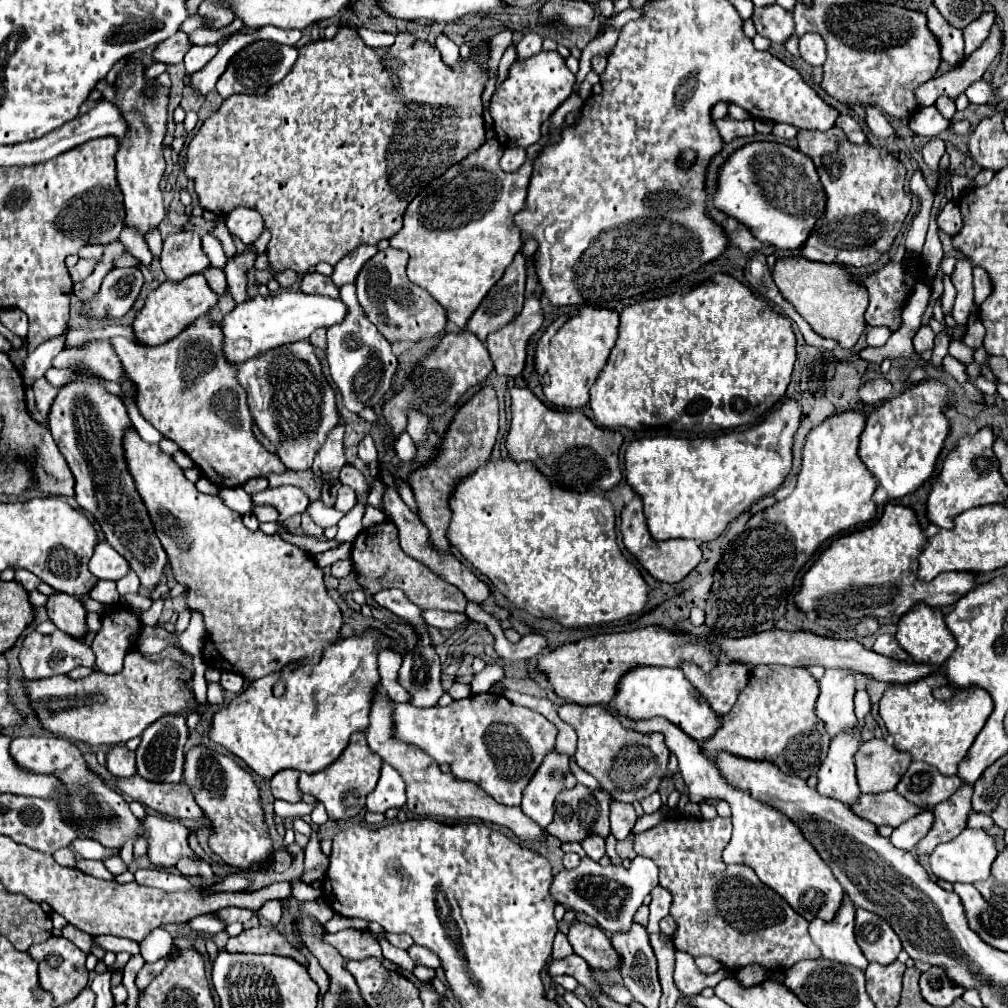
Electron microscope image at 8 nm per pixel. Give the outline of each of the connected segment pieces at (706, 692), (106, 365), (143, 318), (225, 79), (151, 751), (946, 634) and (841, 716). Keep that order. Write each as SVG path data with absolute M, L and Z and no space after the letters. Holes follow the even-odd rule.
M723 660L723 664L711 672L703 672L695 664L685 664L681 670L721 716L733 708L739 692L747 686L749 680L749 670L743 664L727 664L727 660Z
M89 340L75 348L65 348L53 360L55 368L85 368L101 378L121 382L123 366L113 348L105 340Z
M203 274L187 276L181 282L163 282L159 288L155 288L147 300L145 306L137 312L137 318L133 322L133 332L139 344L143 346L157 346L171 338L175 338L185 326L191 326L195 320L203 318L213 306L217 306L219 294L215 294Z
M269 41L253 42L232 58L227 70L217 82L217 92L223 98L229 98L231 94L239 94L239 92L243 92L243 94L263 94L273 84L277 84L279 80L283 80L289 74L295 60L297 60L297 48L293 48L293 46L273 44L273 42ZM268 49L269 54L261 54L261 52Z
M167 714L161 720L155 720L141 734L141 744L137 748L137 774L153 782L181 782L183 774L183 746L187 742L189 728L183 714Z
M917 602L907 614L901 616L901 620L897 624L895 638L909 652L913 662L931 664L931 666L943 666L947 662L947 658L951 656L951 652L957 648L955 638L951 636L951 632L945 626L943 612L937 610L937 608L931 608L923 602Z
M825 670L825 676L819 680L821 694L817 698L817 716L827 724L831 738L839 734L843 728L855 724L853 714L853 696L855 696L855 676L853 670Z

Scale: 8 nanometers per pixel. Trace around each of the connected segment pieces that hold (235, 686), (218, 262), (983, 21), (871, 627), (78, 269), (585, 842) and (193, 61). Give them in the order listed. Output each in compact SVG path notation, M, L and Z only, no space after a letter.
M221 672L221 686L227 692L241 692L243 688L243 676L241 674L233 674L233 672Z
M205 234L201 240L203 240L203 252L207 252L207 256L211 260L211 266L223 268L227 256L225 256L225 252L221 248L221 242L213 234Z
M985 12L981 18L977 18L975 22L971 22L971 24L963 30L967 56L969 56L971 52L975 52L975 50L983 44L983 40L989 36L989 28L991 28L993 22L995 22L995 12Z
M861 618L859 624L853 628L853 632L855 632L855 636L871 636L877 632L877 628L879 628L879 624L875 618Z
M79 260L77 266L69 270L73 283L85 280L93 272L93 266L95 266L95 260Z
M587 836L581 840L581 846L593 860L599 860L605 854L605 840L601 836Z
M193 46L185 54L185 70L187 70L187 74L193 74L193 72L201 70L215 54L217 54L217 46Z

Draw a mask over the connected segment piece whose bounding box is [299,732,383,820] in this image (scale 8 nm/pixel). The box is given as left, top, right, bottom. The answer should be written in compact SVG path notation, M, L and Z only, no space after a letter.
M357 732L351 736L349 746L345 748L343 756L339 756L339 760L335 760L335 764L331 764L329 768L325 768L317 774L303 772L299 776L299 788L301 788L301 792L307 792L307 794L315 796L319 802L323 802L331 820L351 818L351 816L357 816L365 808L365 796L375 788L375 784L379 780L381 764L383 764L381 756L371 752L371 748L367 746L365 734Z

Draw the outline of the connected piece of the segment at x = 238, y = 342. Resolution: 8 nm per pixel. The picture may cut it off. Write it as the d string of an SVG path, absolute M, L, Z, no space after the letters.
M283 290L279 294L273 294L263 298L257 296L253 300L241 302L223 316L221 320L221 332L223 332L223 356L229 364L241 364L253 358L259 358L261 354L285 346L297 340L309 340L309 334L317 328L329 328L343 320L345 308L341 300L323 298L315 294L303 294L299 290Z

